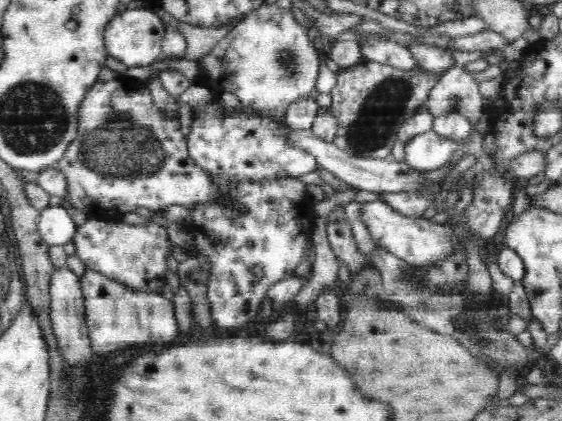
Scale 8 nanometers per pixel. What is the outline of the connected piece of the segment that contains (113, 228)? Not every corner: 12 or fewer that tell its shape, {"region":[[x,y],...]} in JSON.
{"region":[[93,220],[78,226],[86,270],[143,292],[165,286],[167,228]]}

